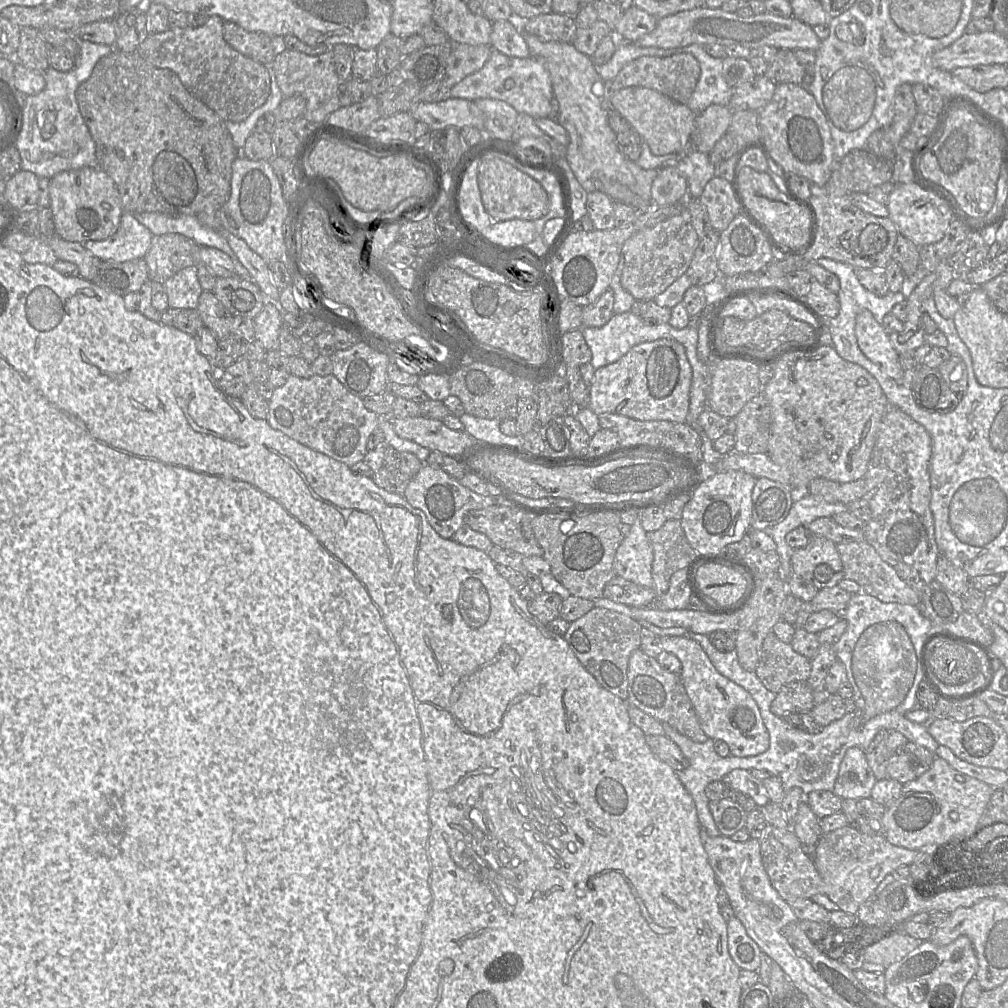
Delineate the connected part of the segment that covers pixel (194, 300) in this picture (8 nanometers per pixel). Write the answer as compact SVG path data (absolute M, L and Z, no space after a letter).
M187 267L163 283L168 304L173 309L196 309L203 291L197 267Z

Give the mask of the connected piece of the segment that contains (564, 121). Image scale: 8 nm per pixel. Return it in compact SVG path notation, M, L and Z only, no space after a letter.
M523 34L531 56L543 61L549 71L553 96L560 107L558 123L569 136L566 160L581 186L587 193L591 193L596 191L595 180L598 178L615 179L643 200L652 201L651 188L658 170L641 168L618 149L616 133L608 124L608 115L612 109L610 82L601 78L591 58L578 51L571 42L545 41L535 35Z

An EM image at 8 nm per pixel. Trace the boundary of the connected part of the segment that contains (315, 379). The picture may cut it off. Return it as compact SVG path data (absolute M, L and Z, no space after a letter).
M290 374L284 385L274 388L273 394L268 400L267 421L274 429L282 431L298 442L349 467L363 461L368 451L368 439L379 426L379 416L368 410L363 403L363 398L347 390L333 374L327 376L314 374L308 378Z

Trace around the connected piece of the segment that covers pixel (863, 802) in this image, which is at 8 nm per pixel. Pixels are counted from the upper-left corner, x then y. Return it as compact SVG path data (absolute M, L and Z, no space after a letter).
M842 799L841 812L850 827L868 835L884 835L885 807L873 799Z

